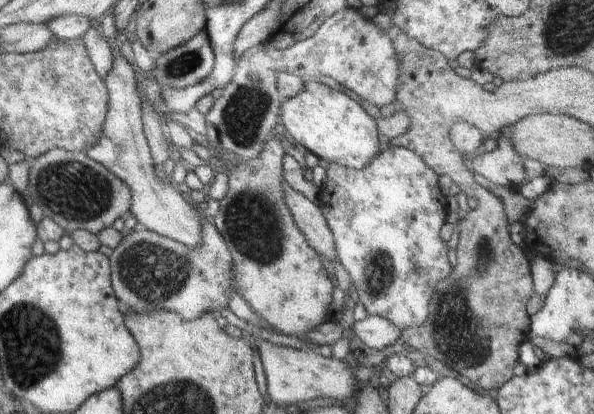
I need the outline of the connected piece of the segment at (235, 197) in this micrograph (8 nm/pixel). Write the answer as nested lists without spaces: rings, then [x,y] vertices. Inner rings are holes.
[[[272,134],[255,158],[237,161],[227,170],[228,191],[215,215],[216,229],[221,233],[230,250],[233,263],[234,285],[243,300],[252,306],[278,333],[306,335],[321,323],[332,319],[328,310],[332,302],[334,282],[328,277],[319,253],[312,249],[304,234],[298,229],[291,209],[283,194],[283,159],[286,155],[282,143]]]

